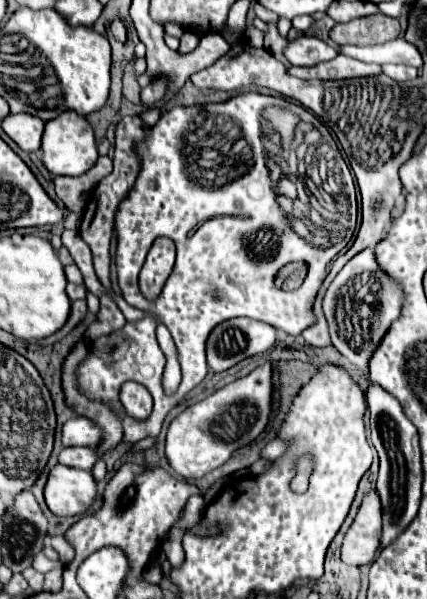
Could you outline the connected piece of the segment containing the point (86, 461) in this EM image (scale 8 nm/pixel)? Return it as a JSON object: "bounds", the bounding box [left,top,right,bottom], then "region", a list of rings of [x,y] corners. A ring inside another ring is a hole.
{"bounds":[58,447,100,471],"region":[[[66,447],[58,457],[62,465],[86,469],[86,471],[90,471],[98,459],[100,459],[100,453],[90,447]]]}

